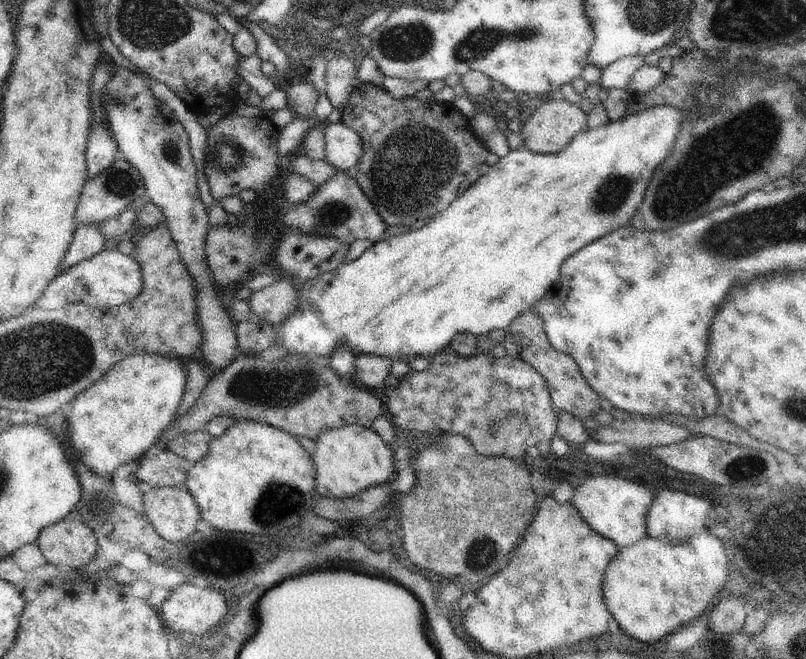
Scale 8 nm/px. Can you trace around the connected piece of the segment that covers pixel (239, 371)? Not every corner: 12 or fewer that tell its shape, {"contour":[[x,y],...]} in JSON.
{"contour":[[236,355],[175,425],[253,420],[316,440],[389,415],[332,368]]}

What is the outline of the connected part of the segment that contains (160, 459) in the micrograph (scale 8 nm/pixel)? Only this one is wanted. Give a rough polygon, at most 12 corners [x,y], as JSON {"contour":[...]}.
{"contour":[[169,448],[141,460],[135,475],[152,487],[184,484],[193,462]]}

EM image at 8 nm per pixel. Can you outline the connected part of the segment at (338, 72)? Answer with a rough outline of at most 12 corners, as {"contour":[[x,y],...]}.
{"contour":[[350,56],[327,62],[321,90],[341,111],[362,84]]}

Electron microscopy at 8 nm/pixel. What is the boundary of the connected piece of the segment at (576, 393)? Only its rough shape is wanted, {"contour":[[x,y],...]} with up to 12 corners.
{"contour":[[536,311],[501,342],[545,379],[554,410],[583,419],[607,405],[574,357],[548,342]]}

